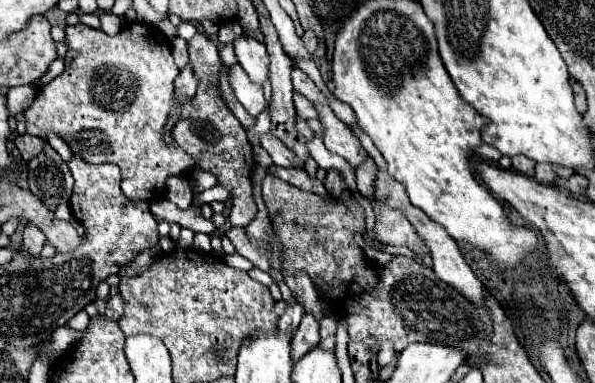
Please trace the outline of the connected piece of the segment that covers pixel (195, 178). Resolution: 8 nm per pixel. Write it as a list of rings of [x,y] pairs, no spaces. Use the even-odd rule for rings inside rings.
[[[195,168],[193,170],[193,176],[191,176],[193,192],[203,192],[203,190],[215,186],[215,184],[217,184],[217,176],[215,174],[211,174],[211,172],[203,170],[203,168]]]

